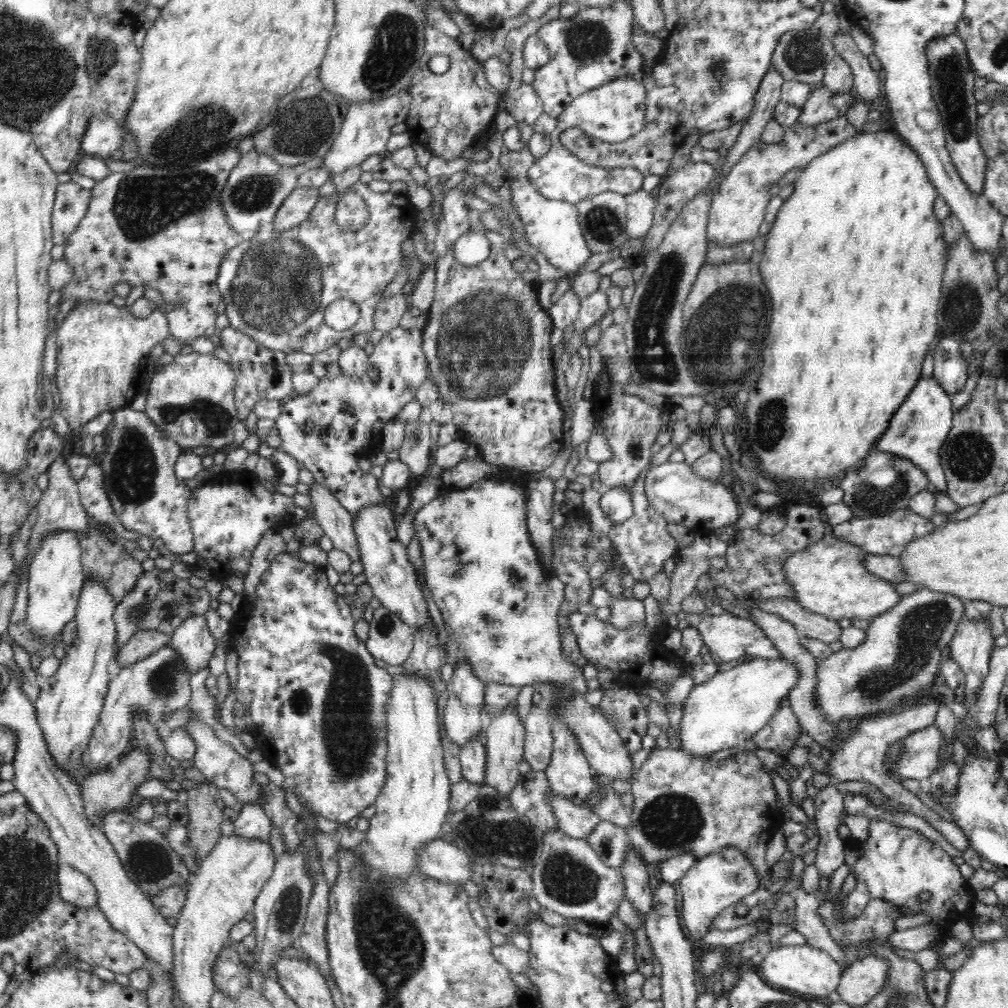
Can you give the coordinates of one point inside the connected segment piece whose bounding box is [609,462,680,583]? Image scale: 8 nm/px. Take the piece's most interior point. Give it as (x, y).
(642, 541)

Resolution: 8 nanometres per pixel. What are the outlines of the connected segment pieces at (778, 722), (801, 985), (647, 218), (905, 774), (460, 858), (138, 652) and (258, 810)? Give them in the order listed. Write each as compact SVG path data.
M784 698L780 709L770 718L768 724L751 738L758 747L772 750L786 758L790 749L797 746L796 740L802 731L803 728L794 715L788 698Z
M808 943L800 945L776 946L766 954L758 968L762 978L771 986L787 990L800 996L814 996L815 999L826 1000L828 995L837 990L842 967L828 952L820 950Z
M641 189L625 196L627 202L626 230L627 238L640 238L655 222L654 193Z
M935 725L915 730L906 736L900 761L893 765L896 779L921 781L929 778L941 766L940 746L944 735Z
M438 837L417 852L419 871L446 883L464 885L471 880L471 860L455 844Z
M142 630L142 632L136 632L132 640L126 642L114 658L121 668L136 665L136 662L141 662L154 652L168 646L170 641L171 634L158 630Z
M244 804L236 820L228 829L232 834L242 838L269 840L273 824L260 804Z

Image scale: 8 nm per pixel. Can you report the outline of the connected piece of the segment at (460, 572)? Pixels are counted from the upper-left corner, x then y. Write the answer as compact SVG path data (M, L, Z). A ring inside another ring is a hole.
M497 474L484 477L482 480L472 484L467 488L452 488L452 492L439 493L439 500L434 500L425 504L414 516L413 526L415 528L416 539L420 541L422 557L424 557L424 576L427 588L432 592L433 599L439 608L444 626L448 633L448 645L446 650L447 663L456 668L464 663L470 665L472 673L482 682L498 683L500 685L527 686L536 682L568 684L575 688L576 693L583 695L588 691L587 679L583 675L583 670L576 665L566 661L562 655L562 637L560 637L559 624L557 622L559 608L565 599L564 585L555 573L548 573L548 569L542 565L536 547L532 545L529 528L527 527L527 488L518 486L514 482L502 481Z

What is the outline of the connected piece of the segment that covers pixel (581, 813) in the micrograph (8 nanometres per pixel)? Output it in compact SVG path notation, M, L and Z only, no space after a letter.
M552 789L549 790L548 804L558 821L557 828L574 838L586 841L588 835L601 821L598 814L588 806L581 807L572 803L568 796L554 795Z

